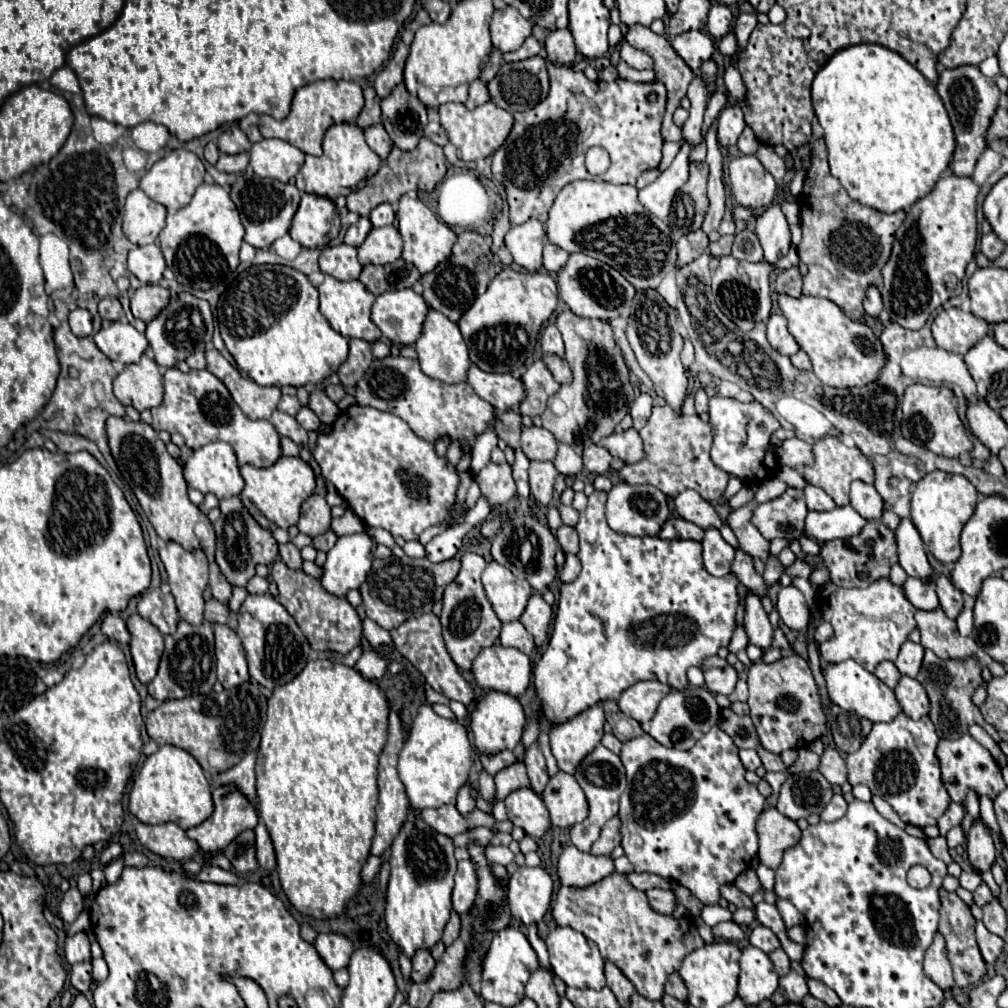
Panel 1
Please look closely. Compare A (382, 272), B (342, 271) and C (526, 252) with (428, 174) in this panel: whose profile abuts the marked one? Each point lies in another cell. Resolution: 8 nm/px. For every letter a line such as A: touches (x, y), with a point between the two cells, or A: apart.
A: apart
B: apart
C: apart

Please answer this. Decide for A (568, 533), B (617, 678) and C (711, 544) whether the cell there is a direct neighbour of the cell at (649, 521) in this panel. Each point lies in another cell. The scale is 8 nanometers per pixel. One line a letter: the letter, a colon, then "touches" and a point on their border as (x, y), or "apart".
A: apart
B: touches (618, 531)
C: apart

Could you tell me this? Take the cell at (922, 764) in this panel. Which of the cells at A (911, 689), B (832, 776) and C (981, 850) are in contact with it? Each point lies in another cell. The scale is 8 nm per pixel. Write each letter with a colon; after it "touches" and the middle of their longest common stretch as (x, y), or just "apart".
A: touches (911, 717)
B: touches (846, 767)
C: apart

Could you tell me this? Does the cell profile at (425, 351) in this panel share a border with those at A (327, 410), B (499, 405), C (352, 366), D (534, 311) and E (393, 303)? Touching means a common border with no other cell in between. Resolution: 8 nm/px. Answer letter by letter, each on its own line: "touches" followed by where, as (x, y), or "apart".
A: apart
B: touches (467, 372)
C: apart
D: touches (465, 342)
E: touches (421, 326)

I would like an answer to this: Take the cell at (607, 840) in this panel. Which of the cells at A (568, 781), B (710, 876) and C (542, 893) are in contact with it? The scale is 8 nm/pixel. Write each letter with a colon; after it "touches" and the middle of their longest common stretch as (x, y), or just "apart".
A: apart
B: touches (620, 828)
C: apart

